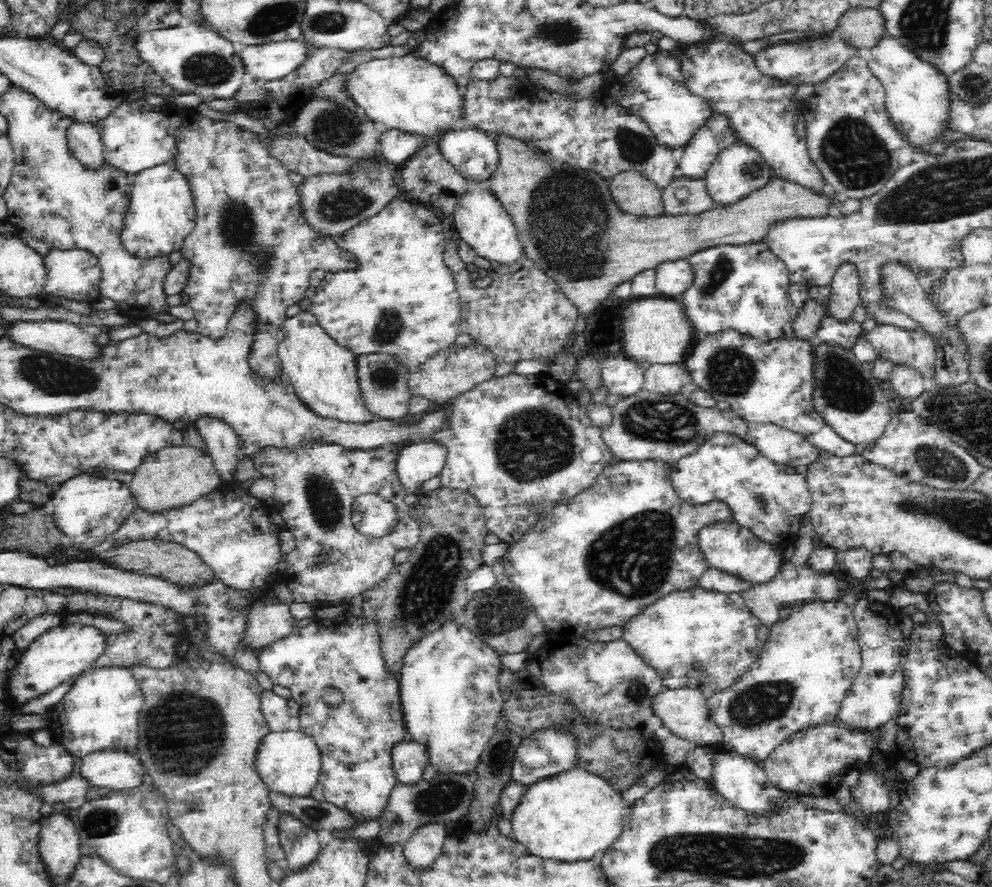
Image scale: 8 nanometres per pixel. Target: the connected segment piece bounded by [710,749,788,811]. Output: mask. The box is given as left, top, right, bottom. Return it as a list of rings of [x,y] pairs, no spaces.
[[[716,749],[714,758],[712,758],[710,779],[712,780],[712,786],[720,794],[724,795],[728,801],[736,806],[744,807],[748,811],[769,809],[769,802],[774,799],[776,801],[788,800],[783,791],[768,780],[768,776],[766,776],[762,768],[754,765],[754,761],[733,751],[720,752],[720,750]]]

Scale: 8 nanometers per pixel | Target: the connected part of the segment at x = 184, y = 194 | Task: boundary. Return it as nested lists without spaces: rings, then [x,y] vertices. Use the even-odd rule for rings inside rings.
[[[173,162],[156,163],[137,172],[131,188],[132,201],[121,233],[121,244],[140,259],[180,251],[196,225],[194,195],[186,175]]]

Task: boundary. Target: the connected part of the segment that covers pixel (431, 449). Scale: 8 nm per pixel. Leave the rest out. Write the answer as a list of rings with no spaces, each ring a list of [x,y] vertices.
[[[411,442],[397,456],[396,474],[400,487],[407,493],[420,493],[431,478],[439,474],[445,451],[431,442]]]

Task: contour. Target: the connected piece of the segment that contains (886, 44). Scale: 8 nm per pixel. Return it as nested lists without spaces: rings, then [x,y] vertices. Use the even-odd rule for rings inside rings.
[[[883,37],[880,42],[870,47],[870,54],[871,56],[867,60],[868,66],[884,85],[885,109],[897,133],[914,150],[920,150],[923,156],[938,157],[944,154],[956,141],[946,137],[955,132],[954,129],[950,128],[952,126],[952,96],[955,96],[955,94],[950,87],[948,76],[942,73],[934,63],[928,61],[928,59],[920,58],[920,55],[892,37]]]

